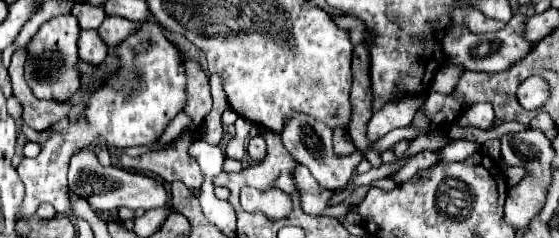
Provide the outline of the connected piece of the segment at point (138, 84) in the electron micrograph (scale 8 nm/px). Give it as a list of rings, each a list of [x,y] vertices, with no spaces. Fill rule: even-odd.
[[[143,22],[141,28],[133,36],[129,36],[129,40],[125,40],[125,44],[117,46],[117,54],[121,58],[119,70],[123,70],[125,76],[113,76],[113,84],[109,84],[109,88],[101,88],[101,92],[97,92],[97,96],[89,98],[89,108],[85,110],[85,114],[79,122],[73,122],[67,132],[53,134],[43,144],[39,156],[23,158],[21,164],[17,166],[19,178],[25,184],[25,200],[23,200],[23,208],[21,208],[19,216],[31,216],[31,214],[35,214],[35,210],[41,202],[49,202],[55,206],[55,210],[59,214],[65,214],[71,218],[71,206],[69,206],[69,194],[67,194],[67,166],[69,166],[69,158],[77,150],[83,150],[91,144],[97,144],[99,140],[105,140],[105,142],[119,146],[119,148],[151,144],[163,132],[167,122],[177,112],[183,110],[183,106],[185,106],[185,74],[181,68],[183,58],[177,52],[177,48],[165,38],[163,30],[155,22]],[[129,72],[137,72],[137,78],[133,78],[133,82],[127,84],[125,80],[131,80]]]

